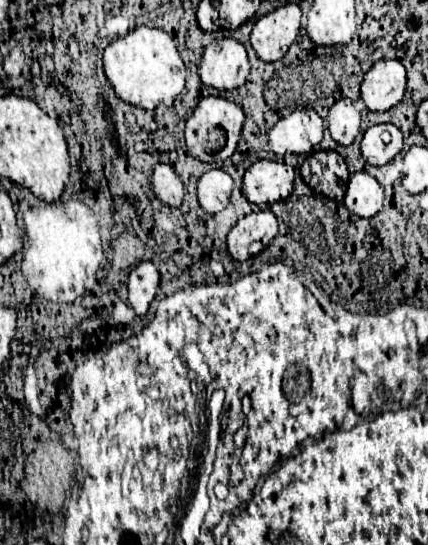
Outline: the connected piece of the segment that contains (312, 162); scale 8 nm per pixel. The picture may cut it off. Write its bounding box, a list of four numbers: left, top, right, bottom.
[301,150,349,200]

